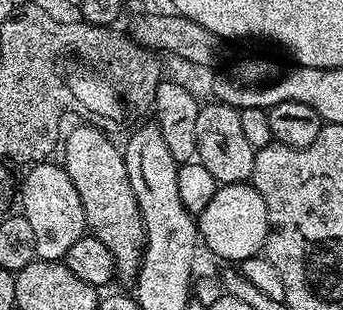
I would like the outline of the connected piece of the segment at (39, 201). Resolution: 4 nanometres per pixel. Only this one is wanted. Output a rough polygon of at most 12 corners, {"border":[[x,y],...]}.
{"border":[[30,164],[21,207],[43,261],[61,261],[87,226],[64,164]]}

